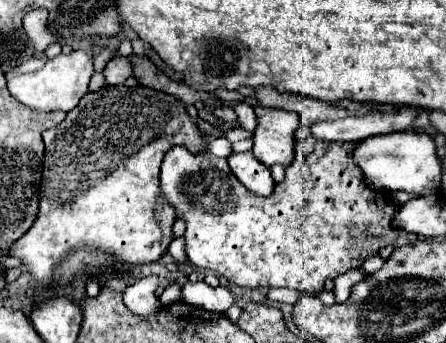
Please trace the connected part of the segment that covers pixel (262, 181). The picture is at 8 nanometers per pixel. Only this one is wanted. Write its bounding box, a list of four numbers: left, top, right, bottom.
[229,151,273,195]

